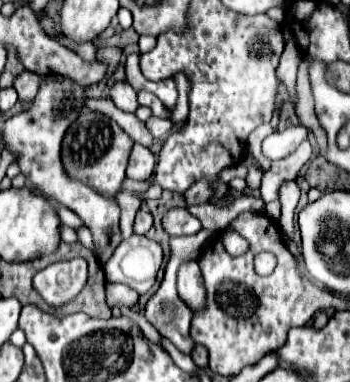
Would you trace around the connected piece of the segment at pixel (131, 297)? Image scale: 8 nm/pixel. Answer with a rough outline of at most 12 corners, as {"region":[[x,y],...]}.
{"region":[[119,283],[105,285],[109,307],[135,307],[137,293]]}

